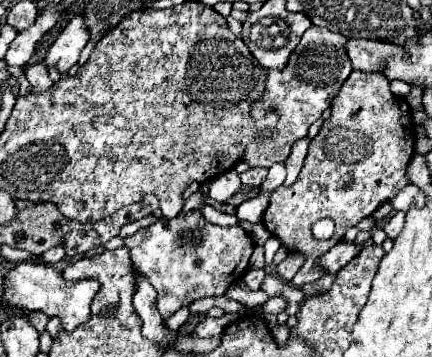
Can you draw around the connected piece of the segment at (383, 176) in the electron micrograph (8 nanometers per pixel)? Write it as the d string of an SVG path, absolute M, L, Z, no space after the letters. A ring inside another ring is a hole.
M353 70L349 78L343 82L341 90L331 102L331 116L323 122L319 134L309 144L309 154L305 158L297 182L289 188L279 186L271 194L269 208L263 214L265 228L273 236L277 236L287 250L303 252L307 256L307 262L291 280L293 286L299 288L307 282L315 282L317 278L321 278L325 272L315 266L319 256L325 254L335 244L339 244L347 228L355 226L361 218L371 216L383 202L391 202L395 194L409 184L407 164L415 152L415 122L411 114L413 112L409 104L389 90L389 82L379 72ZM321 218L331 218L335 222L335 236L329 240L317 240L311 234L311 226Z

